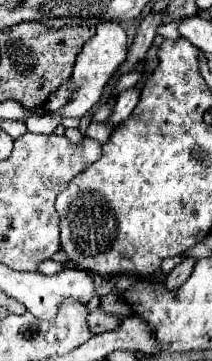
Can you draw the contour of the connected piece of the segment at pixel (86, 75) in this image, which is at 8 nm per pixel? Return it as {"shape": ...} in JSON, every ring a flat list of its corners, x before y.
{"shape":[[115,21,99,23,97,33,87,41,87,45,81,49,81,53,75,59,75,67,73,67,73,75,71,75,73,93,69,97,69,103,65,107,61,107,59,111,55,111,55,115,57,117,83,117,85,113,89,113,93,109,93,105,101,99,107,81,123,65,125,57,127,57,127,35,125,35,123,27]]}

